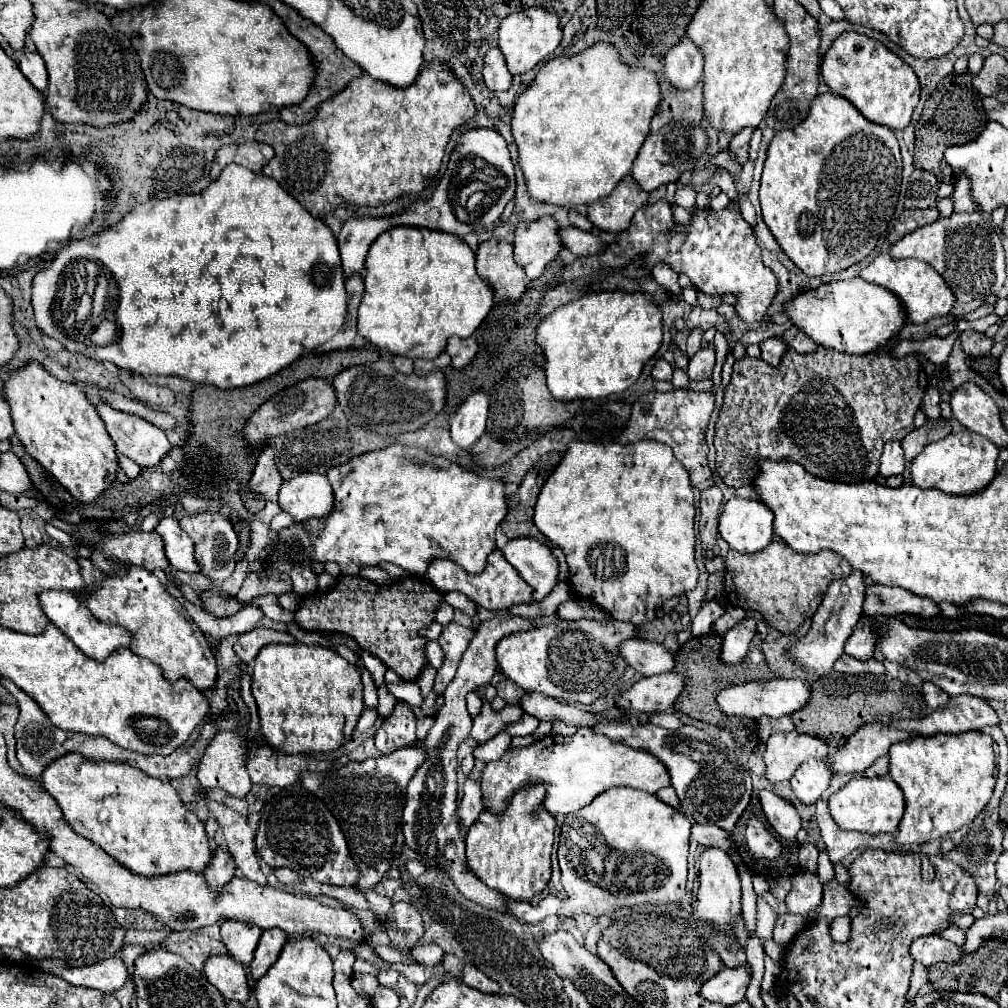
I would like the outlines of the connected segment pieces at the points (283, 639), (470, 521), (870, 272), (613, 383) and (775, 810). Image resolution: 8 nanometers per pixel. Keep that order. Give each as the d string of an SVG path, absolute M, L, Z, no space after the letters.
M257 627L253 631L247 631L247 633L241 633L239 639L235 641L235 653L241 661L245 663L251 663L259 649L265 647L265 645L271 645L271 643L295 643L295 637L289 635L287 631L275 631L275 629L263 629L263 627Z
M389 445L387 449L363 453L351 463L329 471L335 487L337 505L325 519L309 519L293 523L279 531L281 537L297 537L301 541L301 557L305 563L291 565L277 561L267 569L289 573L295 595L315 593L317 575L311 571L311 559L321 563L337 561L345 575L357 575L365 565L389 561L401 569L425 575L435 557L447 559L447 551L455 551L455 561L467 573L481 573L487 557L495 551L495 529L507 513L503 481L481 477L479 473L443 459L427 455L425 449L411 445Z
M881 253L871 265L861 269L859 277L893 291L901 299L909 323L925 323L931 317L943 317L955 303L955 295L943 277L929 263L917 259L893 259L889 253Z
M601 291L565 303L537 327L537 343L547 359L547 387L559 401L599 399L631 387L663 337L661 309L647 293Z
M761 791L758 794L765 817L769 825L775 829L775 833L787 841L793 841L801 829L801 817L797 809L785 801L783 797L775 795L773 791Z

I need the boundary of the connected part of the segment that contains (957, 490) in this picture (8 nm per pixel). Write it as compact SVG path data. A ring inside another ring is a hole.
M969 431L951 433L949 437L927 445L923 453L913 459L911 465L913 485L921 489L935 487L949 495L971 495L975 491L985 489L987 483L991 483L993 477L997 475L997 455L999 455L997 445L981 435Z

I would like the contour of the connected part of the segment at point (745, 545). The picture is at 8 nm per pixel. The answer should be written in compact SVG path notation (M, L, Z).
M731 497L719 517L719 537L739 553L757 553L771 543L773 511L761 501Z

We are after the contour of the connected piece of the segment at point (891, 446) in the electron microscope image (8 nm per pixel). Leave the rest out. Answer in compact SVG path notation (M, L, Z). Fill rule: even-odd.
M899 441L885 443L885 451L881 455L881 475L901 475L905 471L905 457Z

